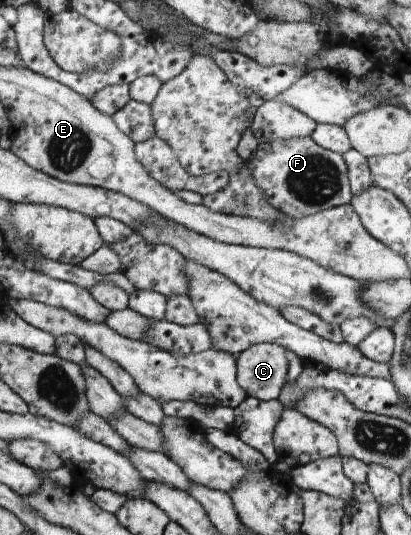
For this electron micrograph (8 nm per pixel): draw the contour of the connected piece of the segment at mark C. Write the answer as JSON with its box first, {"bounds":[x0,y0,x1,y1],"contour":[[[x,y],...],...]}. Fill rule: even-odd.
{"bounds":[238,342,290,400],"contour":[[[265,342],[254,345],[238,357],[238,380],[249,396],[274,400],[285,389],[290,372],[287,348]]]}

